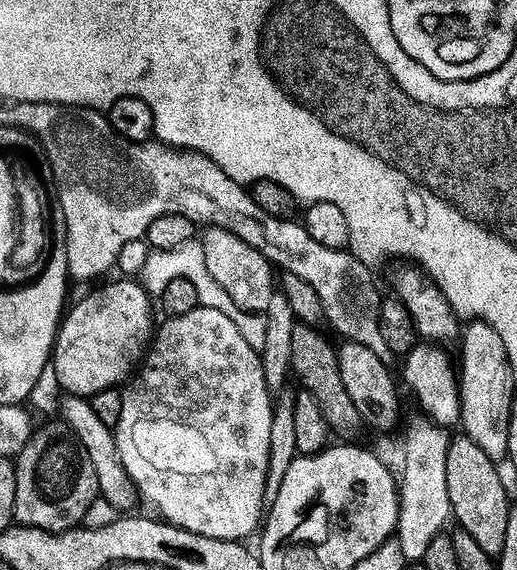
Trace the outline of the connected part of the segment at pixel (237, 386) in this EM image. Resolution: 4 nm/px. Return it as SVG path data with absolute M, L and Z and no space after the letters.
M199 307L191 310L191 314L175 316L164 321L166 324L156 329L155 339L148 349L147 355L140 365L139 371L128 381L122 398L122 417L115 429L117 454L123 470L129 477L129 483L154 508L156 515L166 524L174 524L177 528L186 528L191 534L199 534L203 538L248 541L253 531L262 527L263 517L267 512L264 500L267 486L269 459L271 458L272 422L275 396L269 392L267 378L264 377L262 353L247 344L239 332L239 327L228 317L226 312L214 308Z

